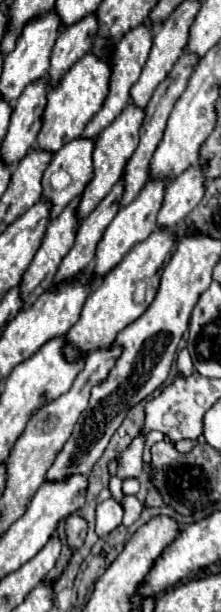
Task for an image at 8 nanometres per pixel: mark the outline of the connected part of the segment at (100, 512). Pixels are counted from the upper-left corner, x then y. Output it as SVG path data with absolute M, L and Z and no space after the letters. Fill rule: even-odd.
M112 498L100 502L96 506L96 534L98 536L106 536L110 534L116 526L122 524L122 506L116 504Z

